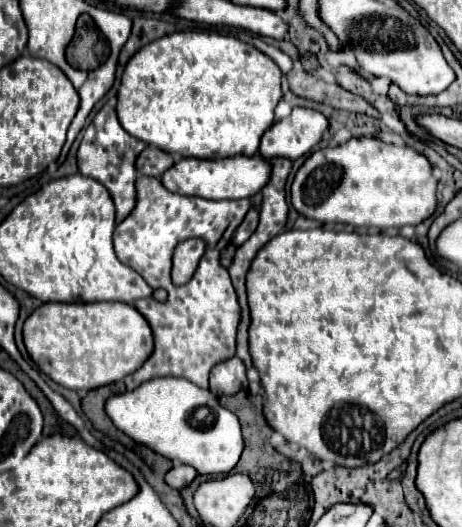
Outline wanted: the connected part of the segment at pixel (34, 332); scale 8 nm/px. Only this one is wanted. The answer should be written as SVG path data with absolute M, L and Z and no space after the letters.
M47 302L23 326L23 342L39 366L57 384L79 390L99 388L139 370L153 350L153 332L143 314L125 302Z

